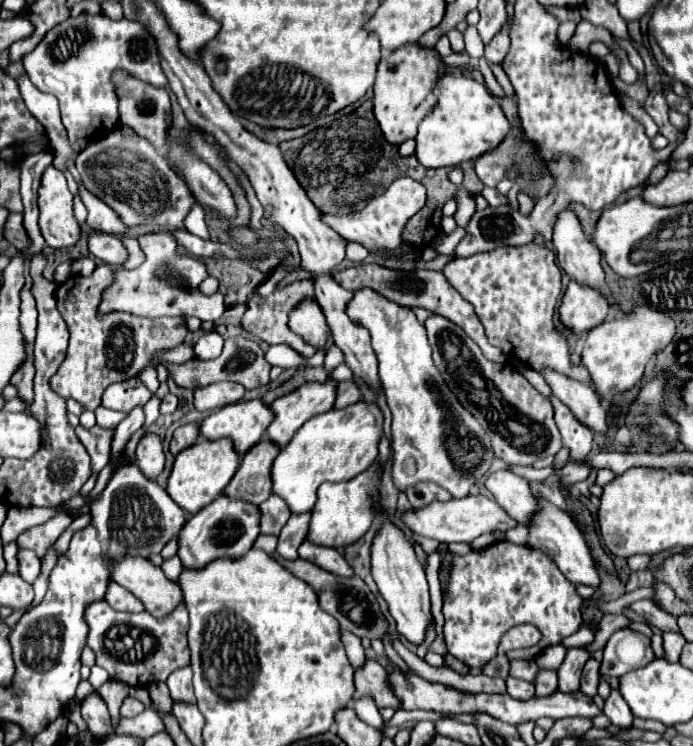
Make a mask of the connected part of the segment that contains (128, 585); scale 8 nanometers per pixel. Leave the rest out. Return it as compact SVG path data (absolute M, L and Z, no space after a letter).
M122 555L122 559L108 559L110 561L110 579L116 581L118 585L122 585L124 589L128 589L132 595L136 595L146 611L154 617L166 617L180 601L182 601L182 589L176 581L170 581L164 571L156 565L152 565L152 561L146 557L136 557L136 555Z

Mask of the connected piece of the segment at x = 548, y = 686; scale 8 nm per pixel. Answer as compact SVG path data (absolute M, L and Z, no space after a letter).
M540 669L538 677L534 679L536 695L546 697L556 691L556 669Z

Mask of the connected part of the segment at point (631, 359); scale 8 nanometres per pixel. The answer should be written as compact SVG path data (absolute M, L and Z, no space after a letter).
M634 305L632 311L594 327L584 339L580 355L582 365L592 375L598 395L614 397L632 389L642 379L650 359L674 339L674 333L676 333L674 319L646 305Z

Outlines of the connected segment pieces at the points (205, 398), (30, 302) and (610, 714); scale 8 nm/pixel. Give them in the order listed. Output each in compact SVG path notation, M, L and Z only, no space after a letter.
M212 383L210 387L198 387L194 391L194 407L198 411L212 411L242 399L246 389L238 383Z
M22 289L20 292L20 328L22 335L29 343L34 343L36 337L36 301L31 291Z
M614 689L610 693L610 697L606 699L606 705L604 705L604 715L610 719L612 725L616 727L622 727L622 729L628 729L632 727L632 711L630 707L626 705L626 701L622 699L622 695Z

